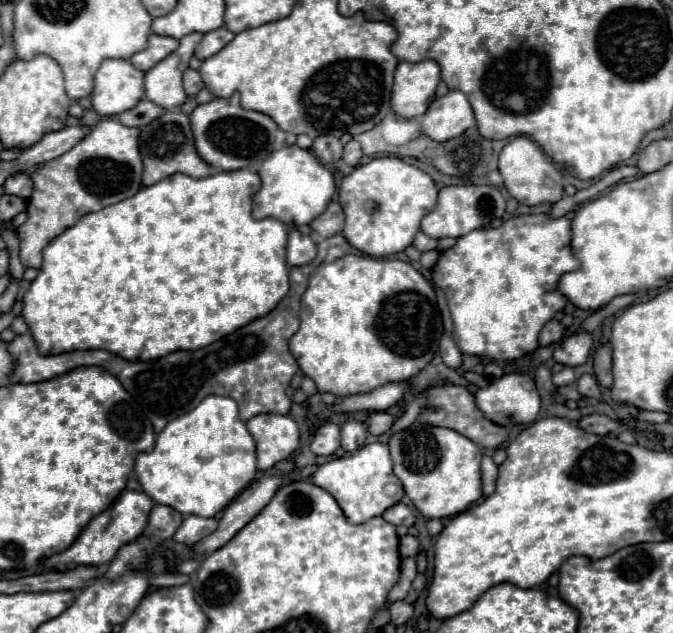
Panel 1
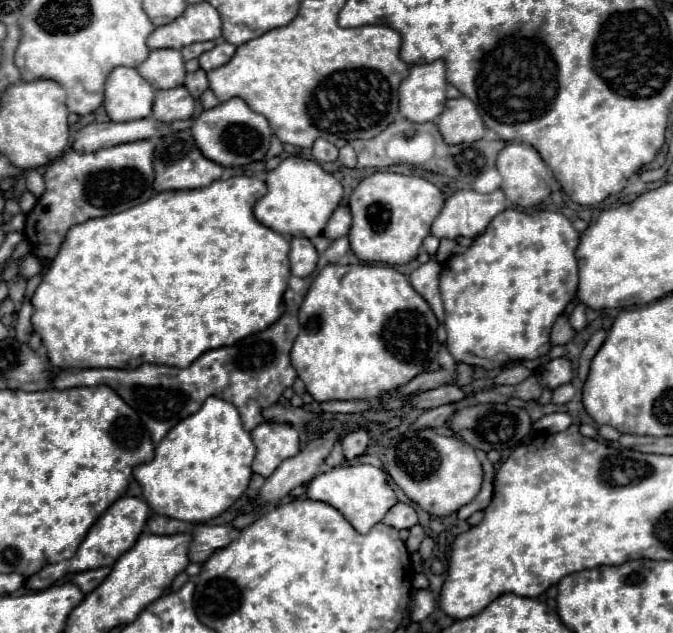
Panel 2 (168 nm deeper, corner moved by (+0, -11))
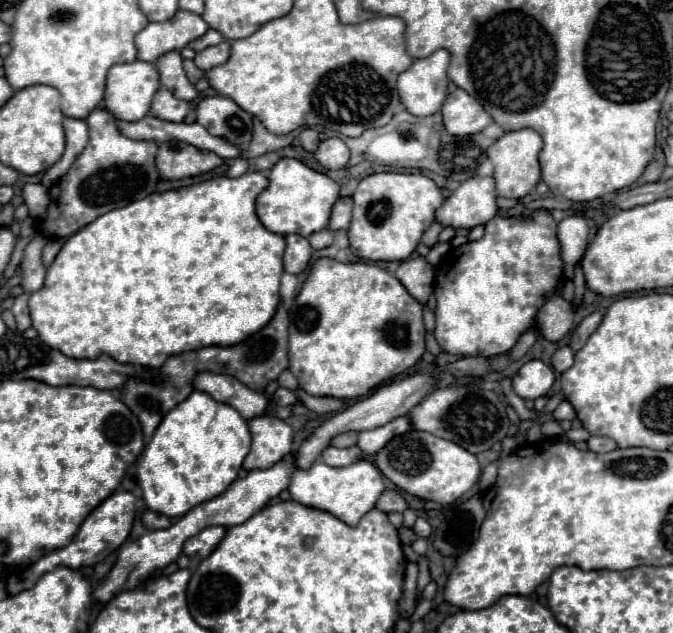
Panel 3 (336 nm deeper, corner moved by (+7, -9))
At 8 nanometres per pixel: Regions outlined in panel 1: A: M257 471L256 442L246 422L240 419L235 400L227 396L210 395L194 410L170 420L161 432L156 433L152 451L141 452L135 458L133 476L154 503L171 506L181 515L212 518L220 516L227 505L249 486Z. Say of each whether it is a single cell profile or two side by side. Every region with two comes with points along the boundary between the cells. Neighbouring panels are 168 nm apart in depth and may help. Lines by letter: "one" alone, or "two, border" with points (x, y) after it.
A: one

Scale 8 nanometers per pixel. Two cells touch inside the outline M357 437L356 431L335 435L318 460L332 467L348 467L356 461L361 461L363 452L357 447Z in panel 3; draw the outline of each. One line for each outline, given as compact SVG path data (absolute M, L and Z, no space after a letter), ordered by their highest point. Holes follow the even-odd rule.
M348 431L347 433L340 433L340 435L335 435L330 441L329 445L334 447L339 447L344 449L345 447L352 447L357 445L358 432Z
M329 445L329 447L324 448L318 460L332 467L348 467L356 461L361 461L362 456L363 452L357 445L344 449Z

